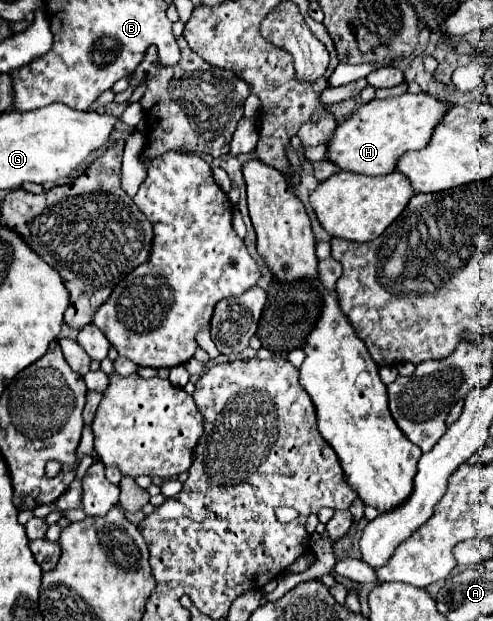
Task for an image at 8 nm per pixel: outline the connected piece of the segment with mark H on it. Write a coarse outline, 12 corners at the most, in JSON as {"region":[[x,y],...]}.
{"region":[[428,93],[374,99],[334,129],[326,159],[388,175],[428,145],[446,103]]}

